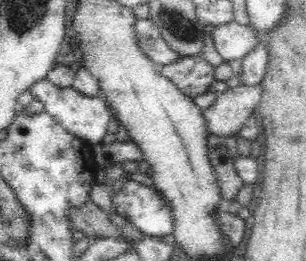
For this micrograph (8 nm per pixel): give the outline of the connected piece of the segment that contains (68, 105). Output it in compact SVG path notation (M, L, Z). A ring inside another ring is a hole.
M47 77L33 82L33 85L27 89L31 92L33 100L39 100L44 104L44 112L47 112L55 122L63 126L70 134L85 140L91 146L102 142L102 138L107 134L110 115L101 97L89 97L81 94L72 86L59 88Z

